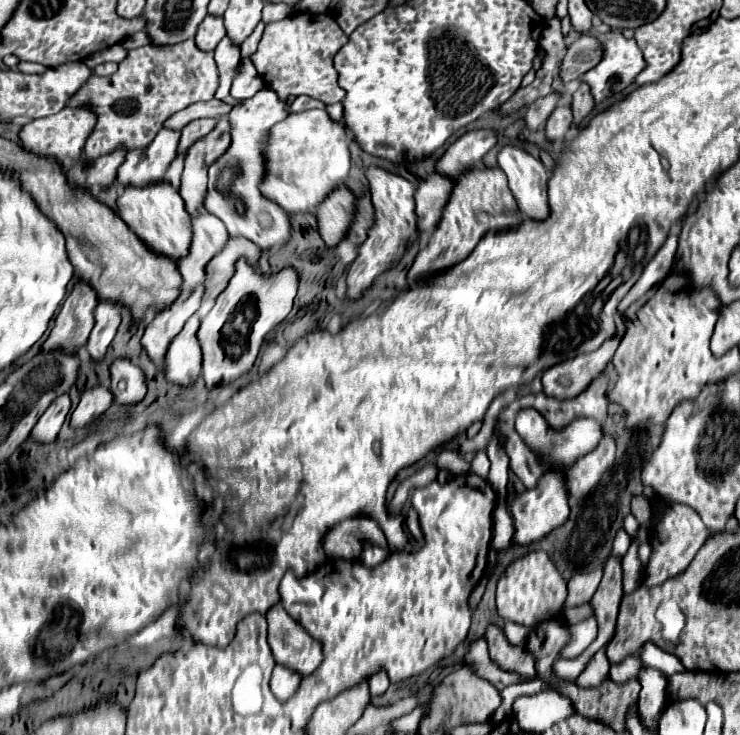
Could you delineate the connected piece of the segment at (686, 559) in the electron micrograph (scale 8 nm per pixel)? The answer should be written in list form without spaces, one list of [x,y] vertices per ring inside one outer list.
[[[672,503],[670,507],[666,507],[664,515],[660,517],[660,521],[656,525],[656,535],[652,539],[654,553],[650,557],[650,563],[644,569],[642,583],[644,585],[660,585],[662,581],[684,571],[688,567],[688,563],[694,559],[694,555],[698,553],[698,549],[704,545],[704,541],[710,537],[710,533],[712,531],[702,523],[698,513],[694,513],[694,509],[688,505]]]

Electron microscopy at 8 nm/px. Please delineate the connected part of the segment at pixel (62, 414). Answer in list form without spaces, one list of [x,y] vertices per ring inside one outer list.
[[[62,393],[58,395],[52,405],[46,409],[46,413],[40,417],[38,425],[32,429],[32,435],[36,441],[40,443],[50,443],[56,439],[60,427],[64,425],[66,421],[66,415],[70,411],[70,395],[68,393]]]

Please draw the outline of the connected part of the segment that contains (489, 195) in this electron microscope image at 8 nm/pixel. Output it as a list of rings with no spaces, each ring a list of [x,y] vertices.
[[[486,167],[486,169],[468,169],[466,173],[458,175],[454,189],[450,191],[450,201],[446,203],[444,215],[432,233],[428,245],[418,251],[410,271],[408,281],[410,285],[416,283],[422,277],[428,277],[428,273],[438,273],[442,269],[448,269],[450,265],[456,265],[458,261],[466,259],[472,249],[478,245],[478,241],[488,231],[500,231],[514,227],[522,221],[522,211],[518,209],[518,203],[514,201],[514,195],[510,193],[506,175],[498,167]]]

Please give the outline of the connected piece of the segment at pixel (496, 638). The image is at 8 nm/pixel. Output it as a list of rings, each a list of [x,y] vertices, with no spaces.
[[[490,623],[486,631],[486,641],[490,657],[498,661],[502,669],[516,671],[524,677],[534,677],[534,655],[524,645],[510,645],[510,641],[506,641],[506,635],[502,633],[502,627]]]

